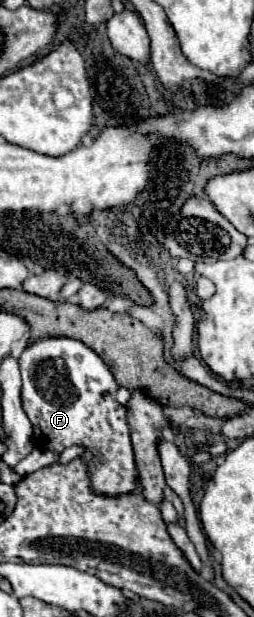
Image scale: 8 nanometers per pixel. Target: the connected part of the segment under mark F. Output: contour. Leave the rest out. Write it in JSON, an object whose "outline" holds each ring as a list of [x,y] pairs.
{"outline":[[[46,337],[24,349],[20,355],[22,373],[22,409],[34,427],[34,443],[40,449],[62,453],[72,445],[82,445],[82,463],[90,473],[90,487],[104,497],[120,497],[136,491],[136,465],[126,423],[126,407],[116,401],[118,385],[106,363],[82,341],[68,337]]]}

